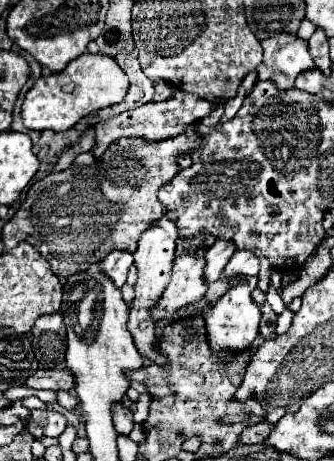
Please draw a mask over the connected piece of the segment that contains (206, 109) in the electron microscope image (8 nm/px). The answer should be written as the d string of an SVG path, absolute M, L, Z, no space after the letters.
M177 90L173 100L165 100L165 102L151 102L151 104L145 104L141 108L135 108L135 110L129 110L129 112L123 112L115 118L109 118L105 122L99 122L95 126L95 150L93 150L93 156L101 162L101 156L105 154L105 150L115 144L117 140L121 138L141 138L145 142L159 142L159 140L167 140L167 138L173 138L173 136L179 136L185 132L187 126L203 120L205 116L211 114L211 104L207 100L201 100L199 96L193 96L193 94L187 94L183 90Z

